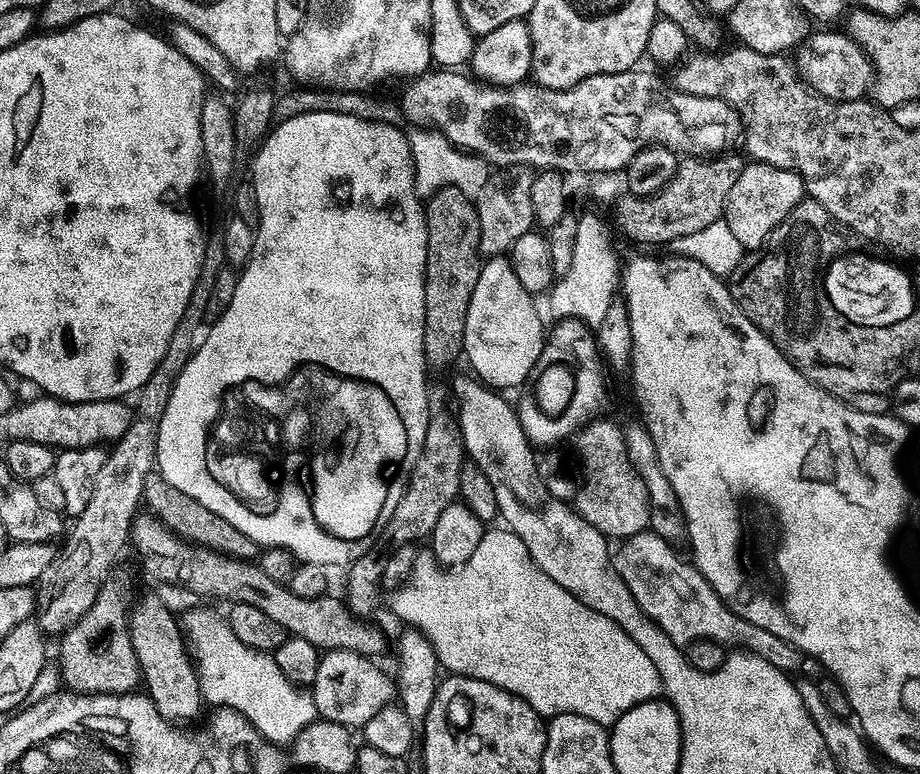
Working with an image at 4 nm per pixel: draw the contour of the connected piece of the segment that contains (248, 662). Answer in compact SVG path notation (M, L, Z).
M192 612L186 620L186 640L200 679L205 705L240 712L269 743L291 745L316 723L318 717L311 691L297 688L278 670L271 652L259 652L242 642L223 619L212 612Z

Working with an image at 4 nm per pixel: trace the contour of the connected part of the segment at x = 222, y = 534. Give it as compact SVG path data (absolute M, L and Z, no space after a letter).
M159 471L151 472L146 478L143 503L146 508L148 506L147 511L157 516L173 535L190 544L247 562L258 552L258 545L246 538L246 534L238 530L238 526L230 526L226 518L218 518L218 514L214 514L214 510L206 510L202 502L194 502L194 498L182 494L182 490L174 490L174 486L170 486L170 482L166 482L166 478L162 478Z

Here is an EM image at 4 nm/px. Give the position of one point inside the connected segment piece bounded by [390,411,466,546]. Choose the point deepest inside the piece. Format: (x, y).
(435, 484)

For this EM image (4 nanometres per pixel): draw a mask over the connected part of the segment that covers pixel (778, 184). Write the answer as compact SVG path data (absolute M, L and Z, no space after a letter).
M759 162L747 163L724 207L723 219L746 250L761 248L768 236L805 199L804 179L797 172Z

